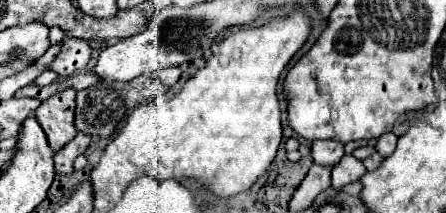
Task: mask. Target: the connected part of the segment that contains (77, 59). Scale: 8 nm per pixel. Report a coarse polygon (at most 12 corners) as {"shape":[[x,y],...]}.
{"shape":[[65,37],[51,69],[61,77],[81,71],[91,59],[87,39]]}

